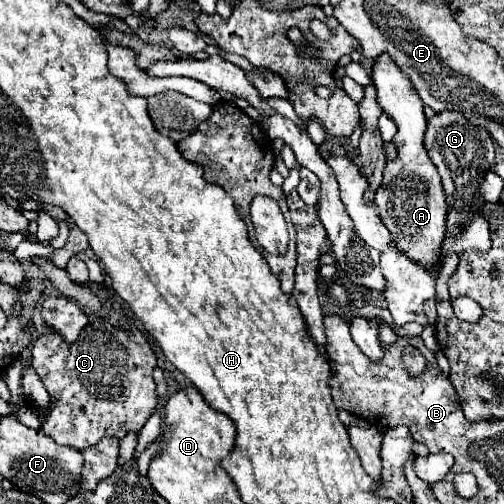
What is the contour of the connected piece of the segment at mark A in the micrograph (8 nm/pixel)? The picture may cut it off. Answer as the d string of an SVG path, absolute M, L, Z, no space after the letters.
M382 54L382 58L374 60L372 84L378 94L378 104L398 126L398 132L392 140L398 148L398 158L394 162L388 162L384 168L384 180L374 200L378 206L378 214L382 214L382 222L390 230L394 246L398 246L398 250L404 250L404 254L410 260L416 260L420 266L436 270L436 264L442 256L448 204L438 170L424 148L424 132L428 126L424 104L410 78L406 78L406 74L398 70L396 62L388 54Z

